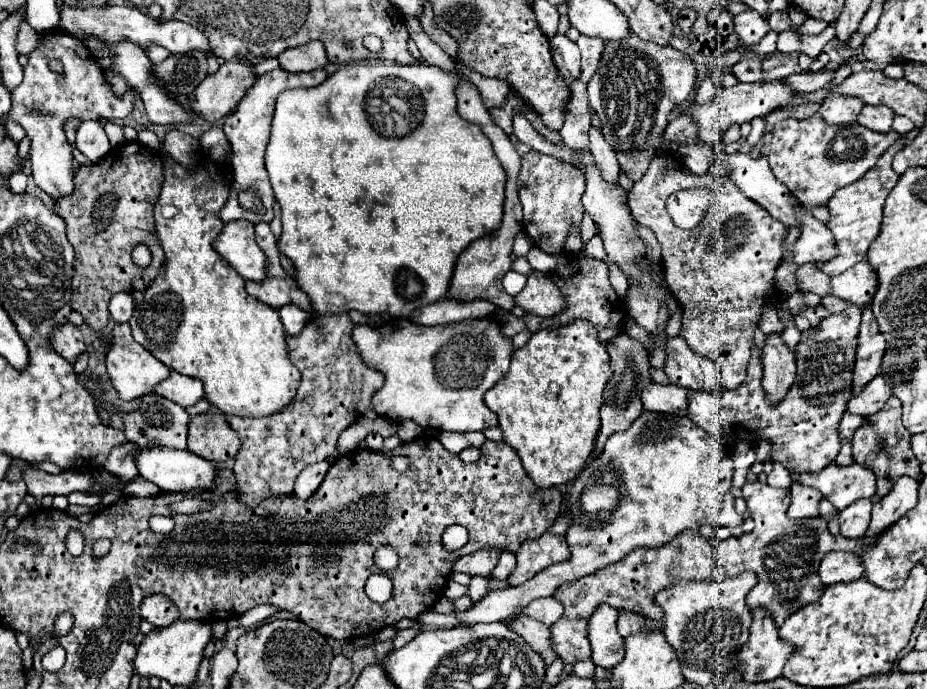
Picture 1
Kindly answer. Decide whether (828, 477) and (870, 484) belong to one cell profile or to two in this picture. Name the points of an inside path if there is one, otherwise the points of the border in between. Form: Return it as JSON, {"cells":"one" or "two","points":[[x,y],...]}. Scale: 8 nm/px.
{"cells":"one","points":[[841,474],[852,471]]}

